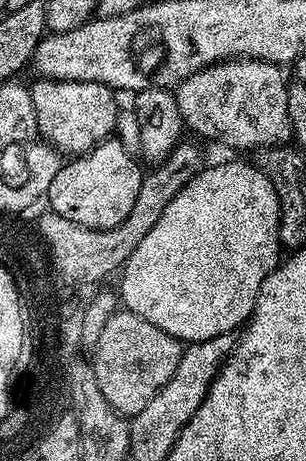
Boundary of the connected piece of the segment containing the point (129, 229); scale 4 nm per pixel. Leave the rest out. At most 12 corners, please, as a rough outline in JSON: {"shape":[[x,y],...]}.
{"shape":[[181,140],[145,172],[130,215],[107,234],[44,211],[59,270],[75,282],[123,270],[170,199],[201,168]]}

